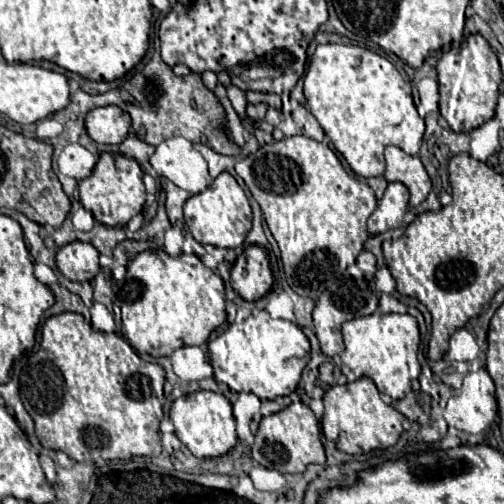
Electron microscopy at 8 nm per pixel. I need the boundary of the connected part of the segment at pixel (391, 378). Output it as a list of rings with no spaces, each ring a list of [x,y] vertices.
[[[410,314],[360,316],[342,324],[342,336],[346,350],[340,356],[340,370],[348,378],[348,382],[368,376],[374,380],[378,390],[392,400],[400,400],[412,390],[412,381],[418,379],[421,373],[417,358],[420,332],[414,316]]]

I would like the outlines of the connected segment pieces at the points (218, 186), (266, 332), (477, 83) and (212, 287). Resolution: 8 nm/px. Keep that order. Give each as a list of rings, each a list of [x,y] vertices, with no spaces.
[[[222,172],[204,192],[190,196],[184,204],[184,220],[200,244],[212,244],[218,248],[238,248],[246,240],[246,234],[252,228],[252,208],[248,196],[238,186],[236,178],[228,172]]]
[[[260,310],[244,322],[230,324],[218,338],[208,342],[214,380],[226,384],[234,392],[252,392],[260,400],[276,400],[298,388],[300,374],[310,360],[310,342],[298,324],[290,320],[274,320]]]
[[[480,34],[468,36],[458,50],[446,52],[438,60],[438,86],[440,86],[440,114],[454,132],[472,132],[486,120],[494,118],[502,70],[496,54],[486,38]]]
[[[162,248],[144,250],[132,258],[124,278],[124,286],[116,292],[116,302],[122,308],[124,336],[140,356],[170,356],[182,346],[206,344],[210,334],[226,320],[224,308],[224,282],[222,278],[206,268],[196,254],[168,256]]]

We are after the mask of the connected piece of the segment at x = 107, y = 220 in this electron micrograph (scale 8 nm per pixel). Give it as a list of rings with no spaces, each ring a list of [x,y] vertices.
[[[102,152],[98,156],[98,164],[94,172],[80,180],[78,190],[80,190],[80,202],[86,210],[94,214],[94,218],[104,224],[104,226],[118,226],[118,224],[128,224],[134,214],[138,214],[144,204],[146,204],[146,186],[142,182],[144,172],[138,166],[134,158],[128,158],[124,154],[108,154]]]

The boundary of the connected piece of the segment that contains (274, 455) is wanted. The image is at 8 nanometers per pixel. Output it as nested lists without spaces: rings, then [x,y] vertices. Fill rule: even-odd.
[[[294,402],[276,414],[264,416],[258,426],[258,432],[256,432],[252,456],[258,464],[262,464],[266,468],[276,468],[284,474],[304,472],[308,464],[326,464],[324,446],[320,440],[318,418],[302,402]]]

